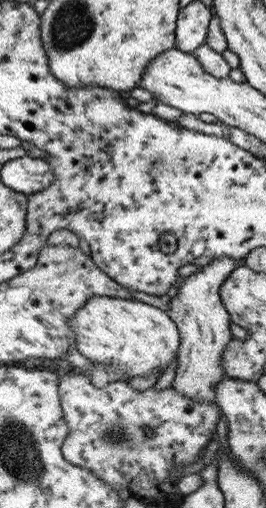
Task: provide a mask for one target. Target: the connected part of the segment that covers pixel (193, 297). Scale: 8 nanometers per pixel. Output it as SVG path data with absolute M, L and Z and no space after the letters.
M226 256L214 258L208 264L196 268L193 274L184 279L177 293L170 298L168 309L165 311L176 325L180 337L171 390L197 404L215 403L214 386L216 382L226 379L220 367L220 356L224 352L224 346L233 337L228 327L231 320L220 302L218 289L228 277L228 273L239 266L239 261L240 259Z

